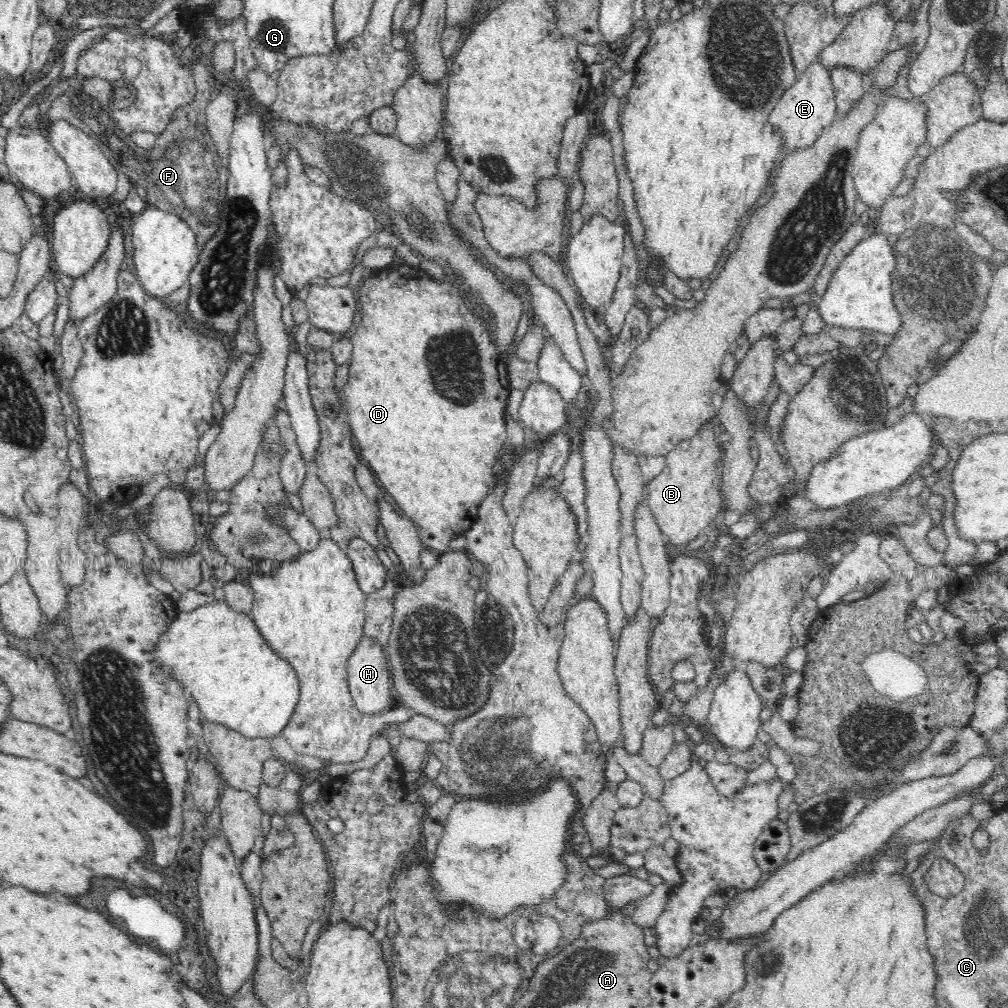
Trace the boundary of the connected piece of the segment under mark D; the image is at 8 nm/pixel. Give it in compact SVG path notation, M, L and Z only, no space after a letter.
M402 265L373 272L373 275L357 288L360 324L349 338L352 343L352 356L348 361L348 382L339 394L340 402L346 411L349 428L360 448L358 450L360 456L368 462L368 467L372 468L378 480L382 482L384 492L388 492L394 498L403 516L415 524L424 546L439 555L450 551L450 540L464 534L477 520L477 510L488 495L490 482L494 482L496 457L500 455L500 450L507 443L505 414L508 395L512 389L509 385L507 362L494 349L486 326L478 321L472 311L468 311L464 303L464 292L448 279L436 282L419 267Z

